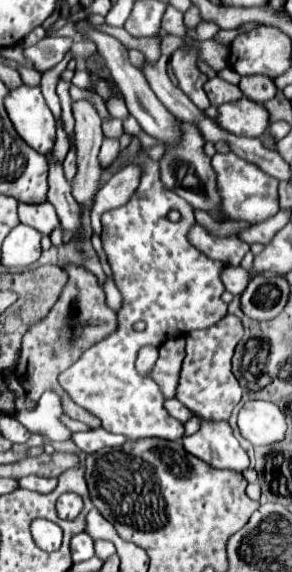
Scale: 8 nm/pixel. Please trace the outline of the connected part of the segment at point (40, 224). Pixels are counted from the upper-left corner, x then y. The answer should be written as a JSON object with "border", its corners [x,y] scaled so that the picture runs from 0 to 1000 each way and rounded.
{"border":[[[144,353],[144,357],[68,357],[62,360],[62,374],[68,374],[68,388],[123,399],[144,409],[171,409],[192,395],[199,395],[199,378],[192,367],[171,353]]]}

